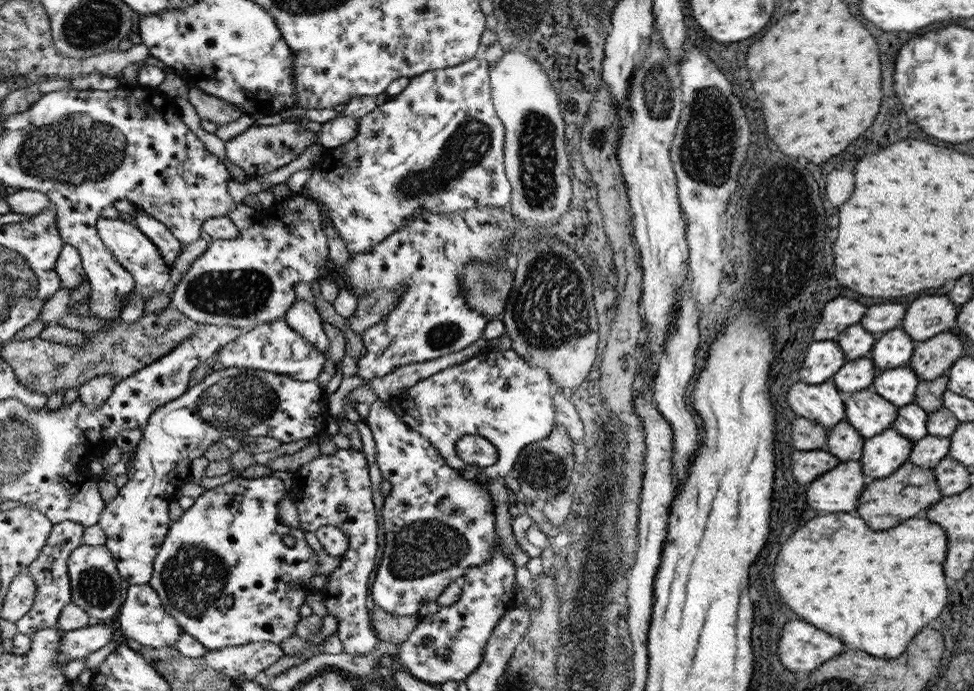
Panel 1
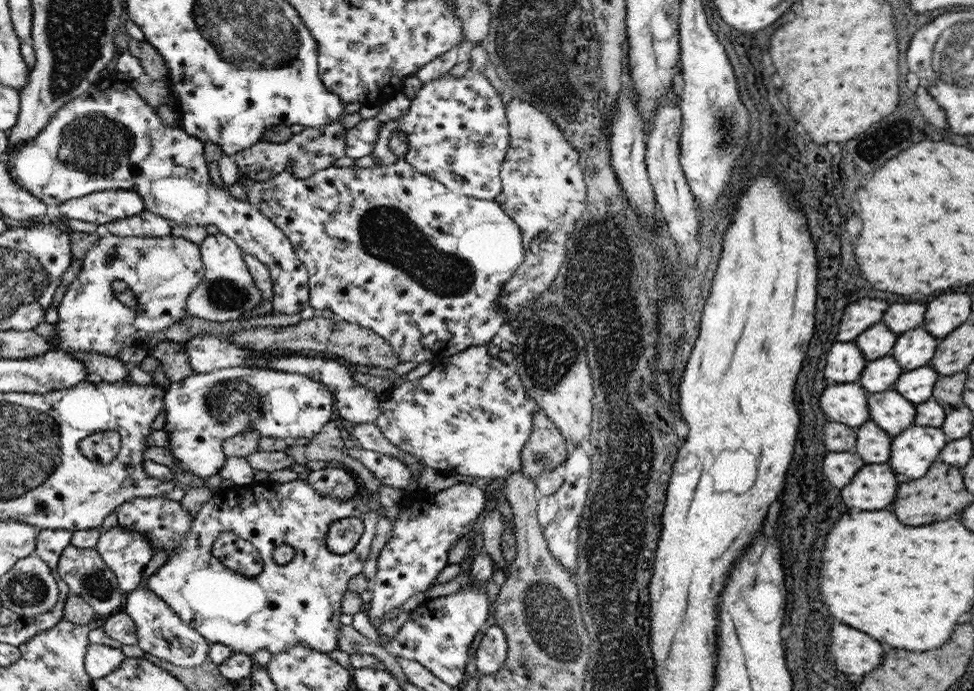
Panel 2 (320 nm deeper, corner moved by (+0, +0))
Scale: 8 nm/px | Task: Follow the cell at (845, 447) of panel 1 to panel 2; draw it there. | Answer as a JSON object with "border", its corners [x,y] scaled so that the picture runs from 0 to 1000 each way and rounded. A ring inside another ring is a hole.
{"border":[[[891,606],[880,619],[880,638],[877,651],[888,670],[912,670],[915,657],[915,632],[906,622],[895,606]]]}

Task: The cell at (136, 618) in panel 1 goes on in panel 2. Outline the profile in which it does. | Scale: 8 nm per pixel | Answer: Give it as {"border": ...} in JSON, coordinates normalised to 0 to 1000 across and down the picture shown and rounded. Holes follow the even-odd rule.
{"border":[[[150,848],[133,855],[127,886],[131,887],[140,902],[143,926],[141,932],[151,945],[151,951],[164,954],[187,967],[208,964],[215,955],[217,929],[193,906],[166,865]]]}

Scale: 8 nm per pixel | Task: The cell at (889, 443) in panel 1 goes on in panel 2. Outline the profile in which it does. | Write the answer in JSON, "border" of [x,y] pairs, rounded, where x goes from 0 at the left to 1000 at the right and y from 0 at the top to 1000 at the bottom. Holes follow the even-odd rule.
{"border":[[[936,614],[917,632],[912,674],[924,699],[947,692],[955,671],[963,667],[963,657],[973,638],[966,618]]]}

